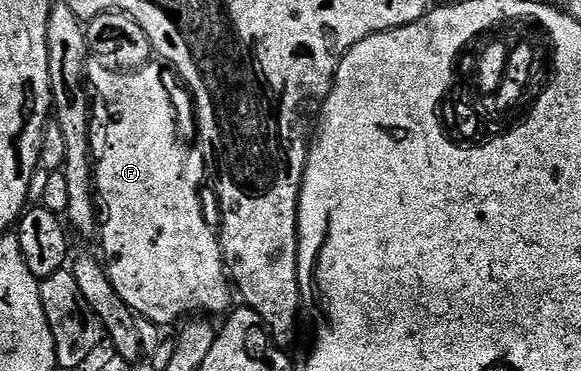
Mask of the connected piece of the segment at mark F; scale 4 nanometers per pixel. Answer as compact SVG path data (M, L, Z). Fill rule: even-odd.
M95 60L88 65L87 80L97 102L99 97L99 102L103 105L103 122L107 125L100 138L99 135L92 137L91 153L95 157L93 185L101 203L102 217L103 214L107 217L101 222L101 258L105 263L108 280L132 313L147 318L160 328L166 328L175 321L178 323L187 316L182 314L187 314L190 310L195 316L222 315L232 305L232 291L229 289L229 275L225 269L216 227L207 223L207 218L203 215L203 202L199 199L199 185L203 182L203 174L205 175L202 153L195 148L190 150L179 139L175 106L163 83L164 67L155 65L148 64L140 70L124 72Z

